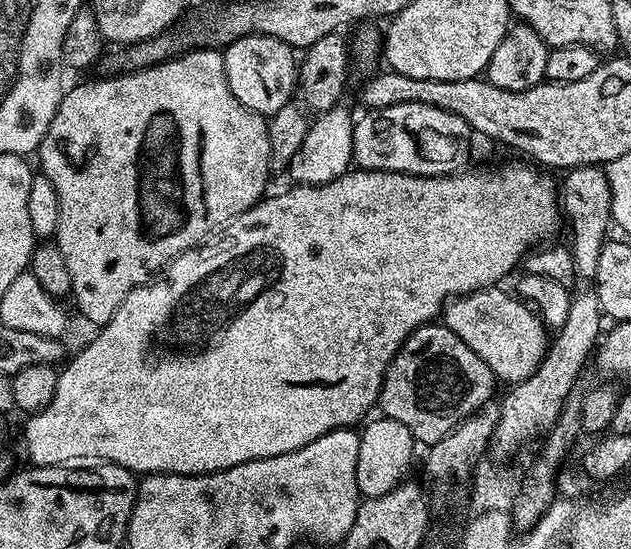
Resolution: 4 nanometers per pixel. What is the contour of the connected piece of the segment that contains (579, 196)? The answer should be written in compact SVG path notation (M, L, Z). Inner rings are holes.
M595 165L572 167L564 175L567 176L564 177L563 187L560 186L558 192L562 218L565 220L566 226L567 223L571 226L571 251L569 247L569 259L574 266L576 276L580 280L587 279L587 281L591 281L594 280L597 273L597 261L601 257L601 249L609 239L607 226L610 228L613 223L611 218L610 183L607 180L605 171Z

